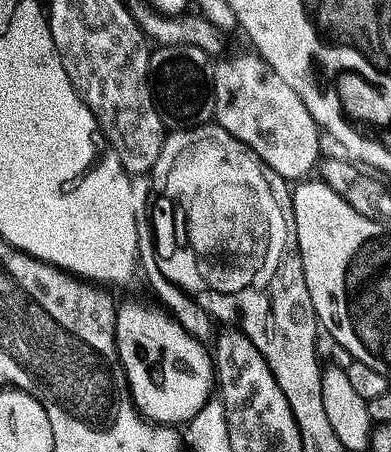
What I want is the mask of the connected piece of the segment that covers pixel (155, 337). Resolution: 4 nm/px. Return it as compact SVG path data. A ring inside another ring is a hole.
M120 305L117 359L127 381L127 390L133 396L133 404L149 423L185 426L205 409L214 395L214 357L202 341L183 330L168 312L157 308Z

